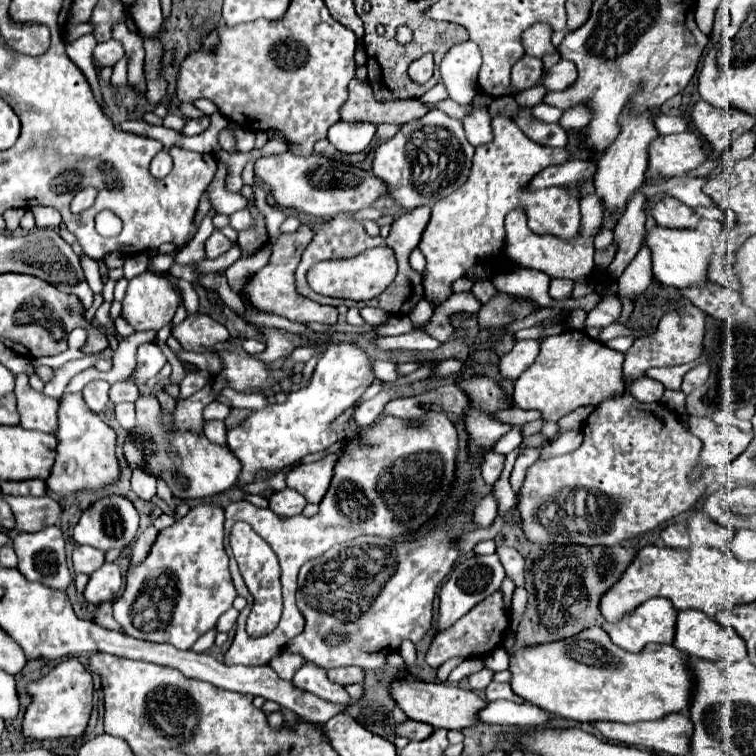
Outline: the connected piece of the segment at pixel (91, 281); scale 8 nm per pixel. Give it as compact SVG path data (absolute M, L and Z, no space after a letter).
M84 254L80 256L80 260L85 278L93 293L94 294L102 293L104 285L101 281L97 261L90 259L88 256Z

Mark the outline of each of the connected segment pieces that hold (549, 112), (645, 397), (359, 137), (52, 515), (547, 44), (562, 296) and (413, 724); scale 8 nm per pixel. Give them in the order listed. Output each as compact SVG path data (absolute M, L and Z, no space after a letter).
M540 103L531 108L534 117L540 117L544 123L557 123L563 112L556 107Z
M646 377L636 379L636 381L634 381L630 387L626 387L626 389L628 389L628 393L630 393L632 397L636 397L636 399L642 401L642 403L656 403L656 401L660 401L660 399L662 399L662 393L665 391L662 383L652 381L652 379L646 379Z
M338 121L328 129L328 141L342 153L358 153L370 145L374 131L372 123Z
M6 495L8 505L16 517L16 529L34 533L44 527L56 525L64 509L52 497L12 497Z
M534 23L522 33L522 43L526 49L526 55L532 57L542 57L546 53L554 51L552 45L552 27L544 23Z
M552 279L548 293L554 301L568 301L572 299L572 281L570 279Z
M408 721L404 725L396 725L396 735L406 737L410 741L424 741L434 733L434 727L418 721Z

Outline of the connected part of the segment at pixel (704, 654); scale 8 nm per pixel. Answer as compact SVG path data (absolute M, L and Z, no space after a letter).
M688 609L688 611L678 611L678 621L676 621L676 639L674 639L674 647L692 655L692 657L700 657L706 661L742 661L746 659L746 643L738 637L738 633L726 625L722 625L720 621L708 617L702 611L696 609Z

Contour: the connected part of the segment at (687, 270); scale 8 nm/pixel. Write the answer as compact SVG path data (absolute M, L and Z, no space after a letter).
M654 225L646 235L646 245L652 255L652 273L660 283L670 287L694 287L708 281L706 269L712 255L712 243L700 229L664 229Z

